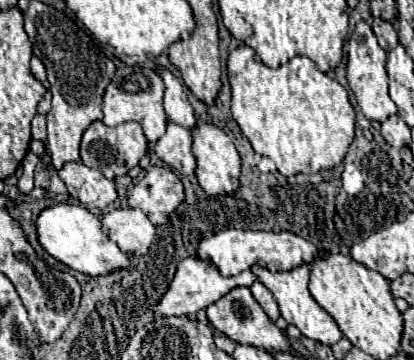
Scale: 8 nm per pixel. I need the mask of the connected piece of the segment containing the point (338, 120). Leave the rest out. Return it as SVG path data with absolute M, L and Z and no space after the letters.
M239 46L229 54L227 60L229 84L233 90L231 96L231 114L239 124L243 134L249 138L253 150L261 156L267 156L275 162L277 170L283 176L291 174L317 174L321 170L335 168L343 162L355 130L355 110L349 102L347 90L327 74L319 72L313 60L307 56L297 56L279 68L269 68L263 62L255 60L255 50L249 46Z

